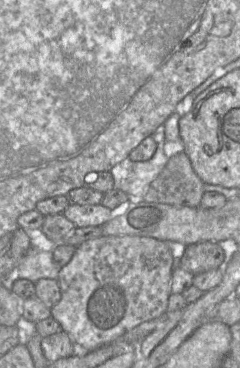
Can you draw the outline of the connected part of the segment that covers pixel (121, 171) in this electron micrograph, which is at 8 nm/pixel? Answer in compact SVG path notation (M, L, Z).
M160 125L152 134L157 148L147 161L132 161L128 157L112 167L110 173L114 179L114 189L119 189L131 198L142 197L149 184L161 173L169 158L164 153L164 126Z

